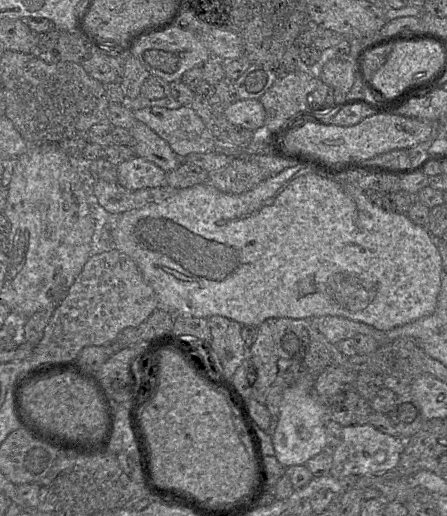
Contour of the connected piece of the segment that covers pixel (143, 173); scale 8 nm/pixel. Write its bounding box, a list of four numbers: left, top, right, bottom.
[117,156,166,191]

